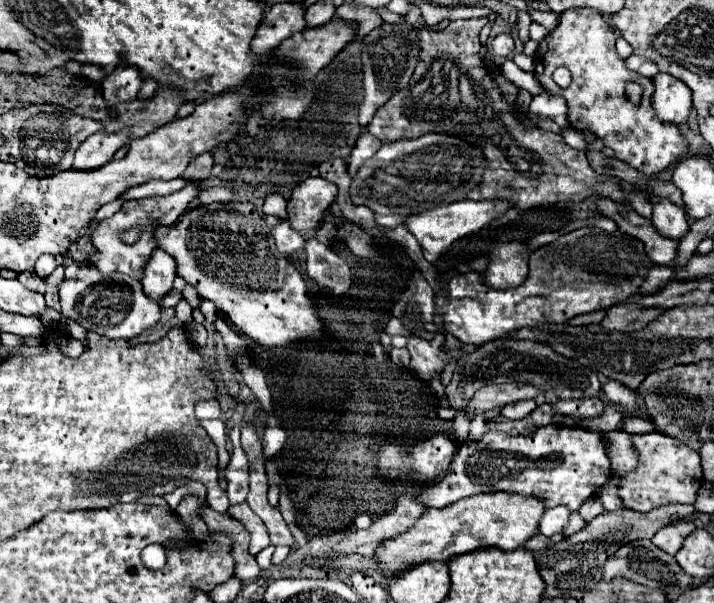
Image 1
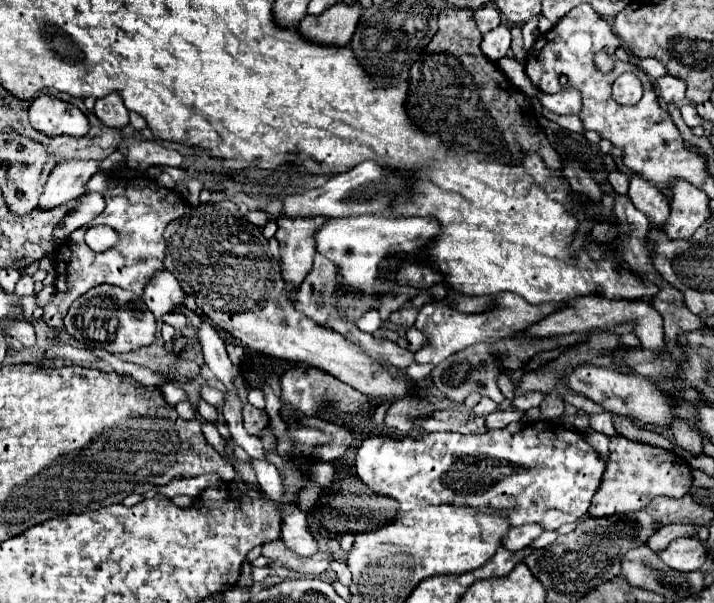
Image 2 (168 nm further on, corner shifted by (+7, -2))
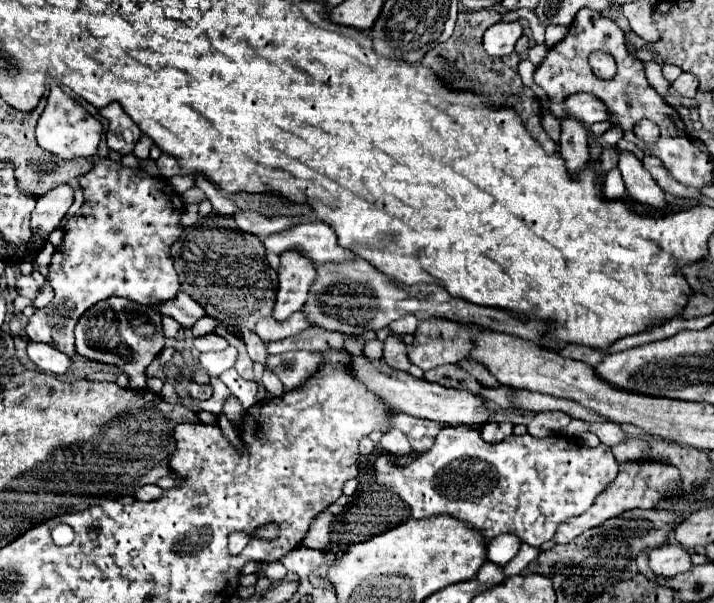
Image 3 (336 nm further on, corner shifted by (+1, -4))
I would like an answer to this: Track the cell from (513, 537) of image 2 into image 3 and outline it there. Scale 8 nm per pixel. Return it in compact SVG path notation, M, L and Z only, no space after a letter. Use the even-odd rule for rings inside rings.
M501 534L499 538L493 538L487 542L487 560L499 566L505 566L519 550L521 542L515 538L515 534Z

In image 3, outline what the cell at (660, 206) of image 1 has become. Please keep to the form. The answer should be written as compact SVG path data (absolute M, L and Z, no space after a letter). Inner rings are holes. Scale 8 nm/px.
M619 152L619 170L623 174L623 182L627 188L627 194L635 198L641 204L661 208L665 206L665 192L659 188L659 184L651 178L651 174L643 168L641 160L635 158L631 152Z

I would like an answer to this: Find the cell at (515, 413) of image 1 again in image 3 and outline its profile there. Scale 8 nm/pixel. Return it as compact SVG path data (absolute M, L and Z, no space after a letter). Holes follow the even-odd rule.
M489 422L481 428L481 436L487 442L503 442L513 432L513 426L507 422Z

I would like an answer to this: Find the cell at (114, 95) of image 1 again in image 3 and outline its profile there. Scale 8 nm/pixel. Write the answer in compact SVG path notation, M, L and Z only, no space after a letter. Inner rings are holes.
M113 102L111 106L99 110L99 114L101 114L105 120L109 120L109 122L107 122L107 134L105 134L107 146L109 146L111 150L119 152L119 154L131 154L133 148L135 148L135 144L137 144L139 138L141 138L141 130L139 130L139 126L135 126L135 122L133 122L129 116L125 116L121 110L123 110L123 108L121 108L117 102Z

